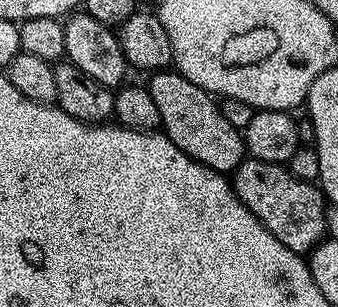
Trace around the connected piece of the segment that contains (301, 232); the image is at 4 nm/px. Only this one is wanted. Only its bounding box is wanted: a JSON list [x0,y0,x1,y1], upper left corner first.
[231,157,307,248]

